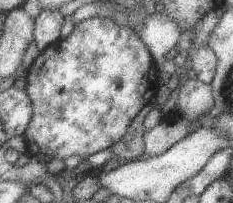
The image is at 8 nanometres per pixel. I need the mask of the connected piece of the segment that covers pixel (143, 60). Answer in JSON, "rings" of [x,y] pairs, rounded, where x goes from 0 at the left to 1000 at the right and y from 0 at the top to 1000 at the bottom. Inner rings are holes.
{"rings":[[[429,79],[378,84],[309,123],[309,133],[283,138],[283,153],[249,197],[232,202],[210,232],[197,232],[197,246],[172,251],[172,266],[124,320],[103,379],[107,453],[137,512],[137,567],[99,655],[107,734],[129,773],[159,783],[185,808],[202,793],[223,793],[223,783],[270,788],[309,764],[335,764],[335,773],[369,783],[399,754],[489,714],[489,704],[524,685],[524,665],[541,655],[549,616],[567,606],[567,581],[592,547],[674,478],[674,438],[682,433],[670,320],[661,315],[635,236],[592,192],[584,163],[575,163],[567,143],[549,143],[549,133],[524,133],[476,94]]]}

